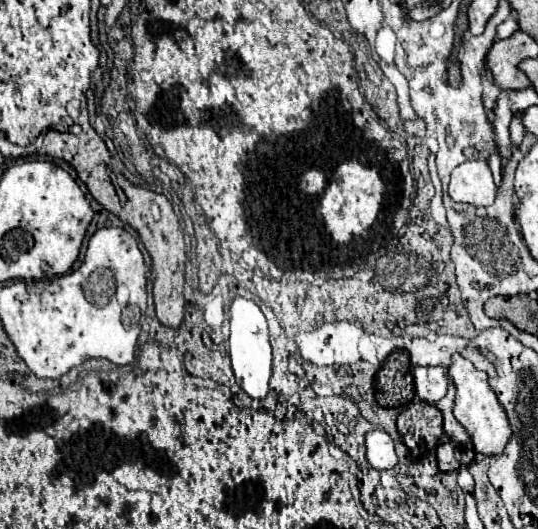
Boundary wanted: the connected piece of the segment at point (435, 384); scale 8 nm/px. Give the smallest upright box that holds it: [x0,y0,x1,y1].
[415,367,447,403]

